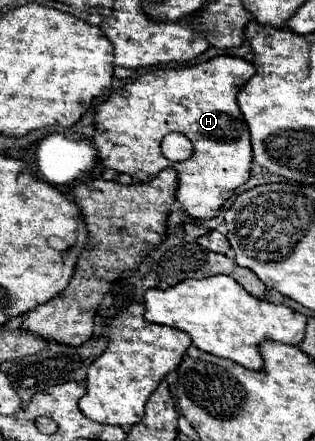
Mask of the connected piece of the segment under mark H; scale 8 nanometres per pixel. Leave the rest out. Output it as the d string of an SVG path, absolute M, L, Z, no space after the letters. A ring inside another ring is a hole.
M222 54L194 66L156 68L142 74L134 82L126 82L122 94L114 92L112 100L106 100L96 108L92 144L98 150L98 162L104 168L130 174L140 182L148 182L164 168L174 168L178 170L176 200L182 206L182 210L194 218L218 216L222 204L234 194L236 188L240 188L250 178L250 162L252 162L250 134L248 134L248 126L242 122L242 112L236 104L236 94L252 74L254 74L254 66L250 62L238 56ZM170 132L180 132L192 142L194 150L188 160L172 162L164 158L164 154L160 152L160 142Z

